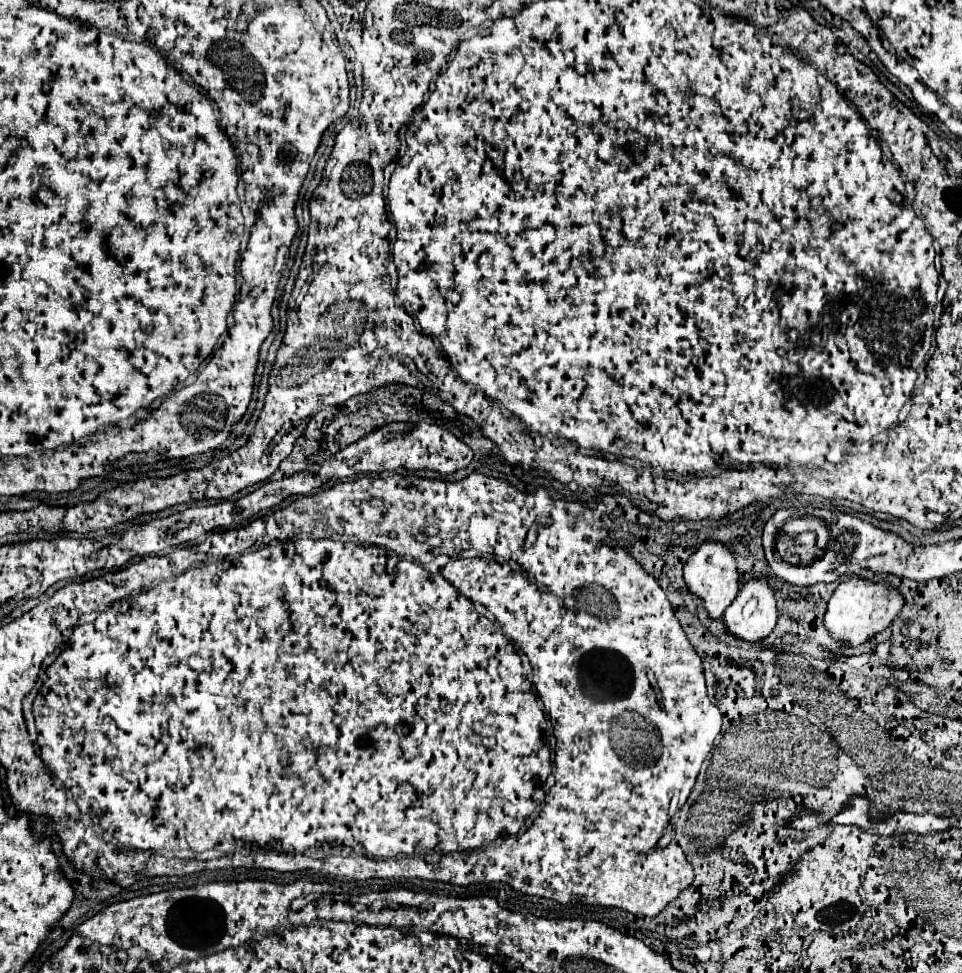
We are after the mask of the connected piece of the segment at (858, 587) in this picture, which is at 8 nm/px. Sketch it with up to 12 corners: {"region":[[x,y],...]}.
{"region":[[862,578],[838,584],[824,628],[858,648],[886,630],[904,598]]}

